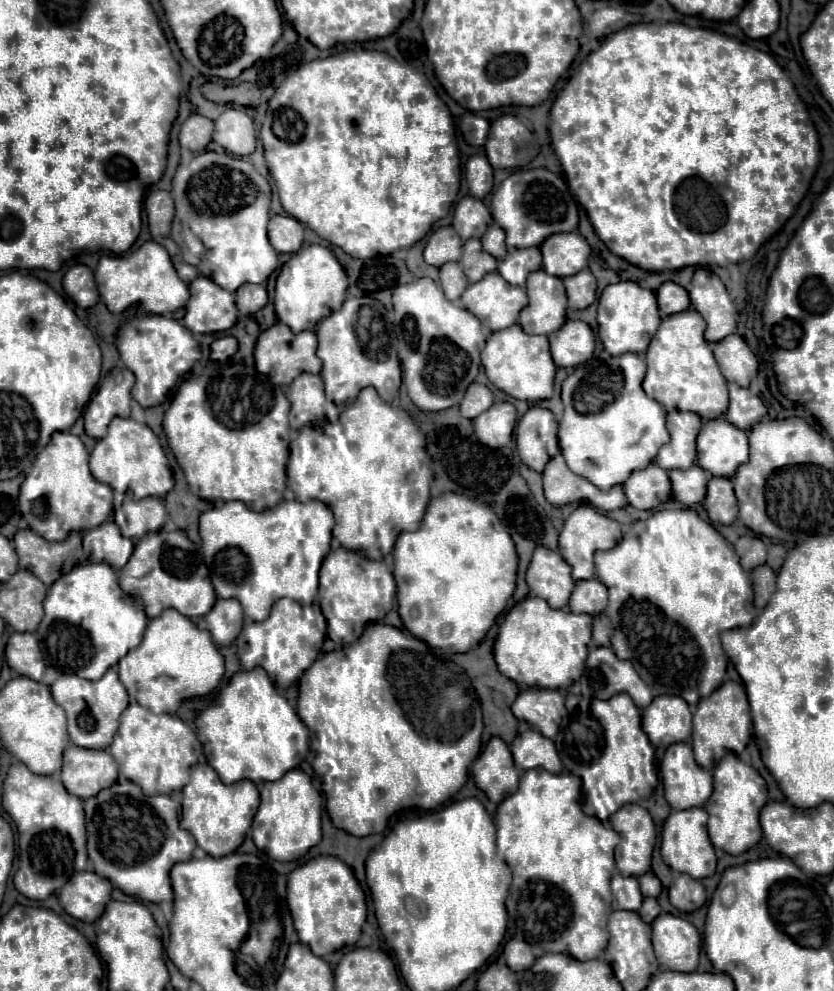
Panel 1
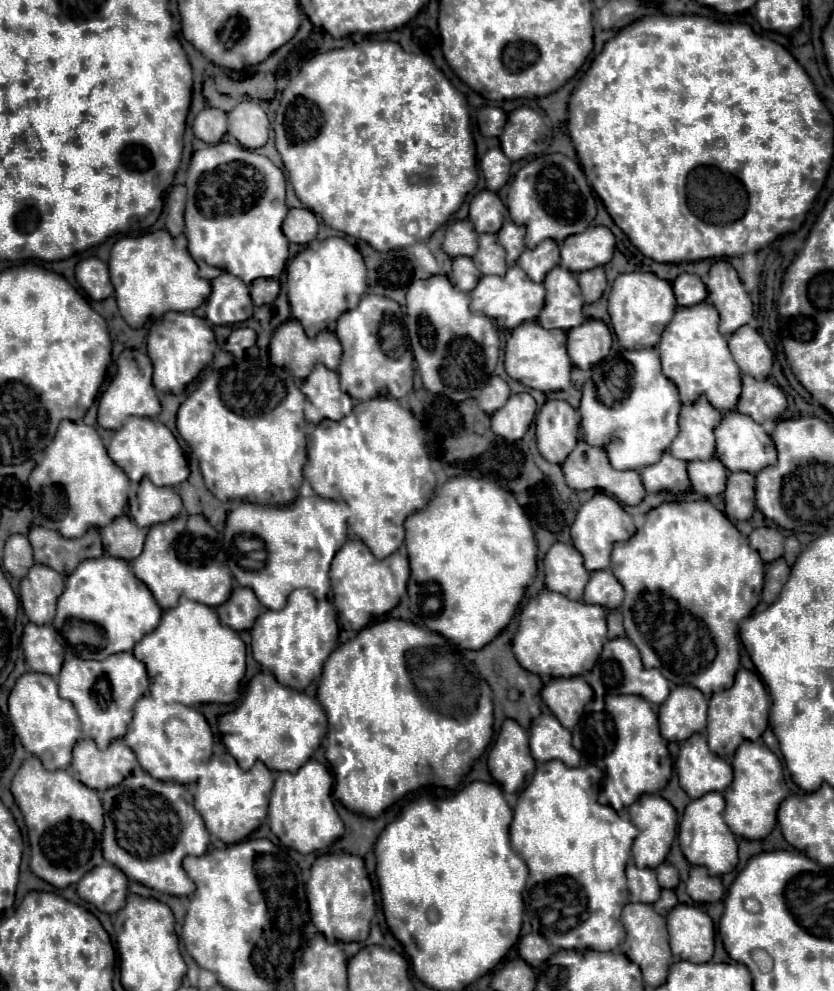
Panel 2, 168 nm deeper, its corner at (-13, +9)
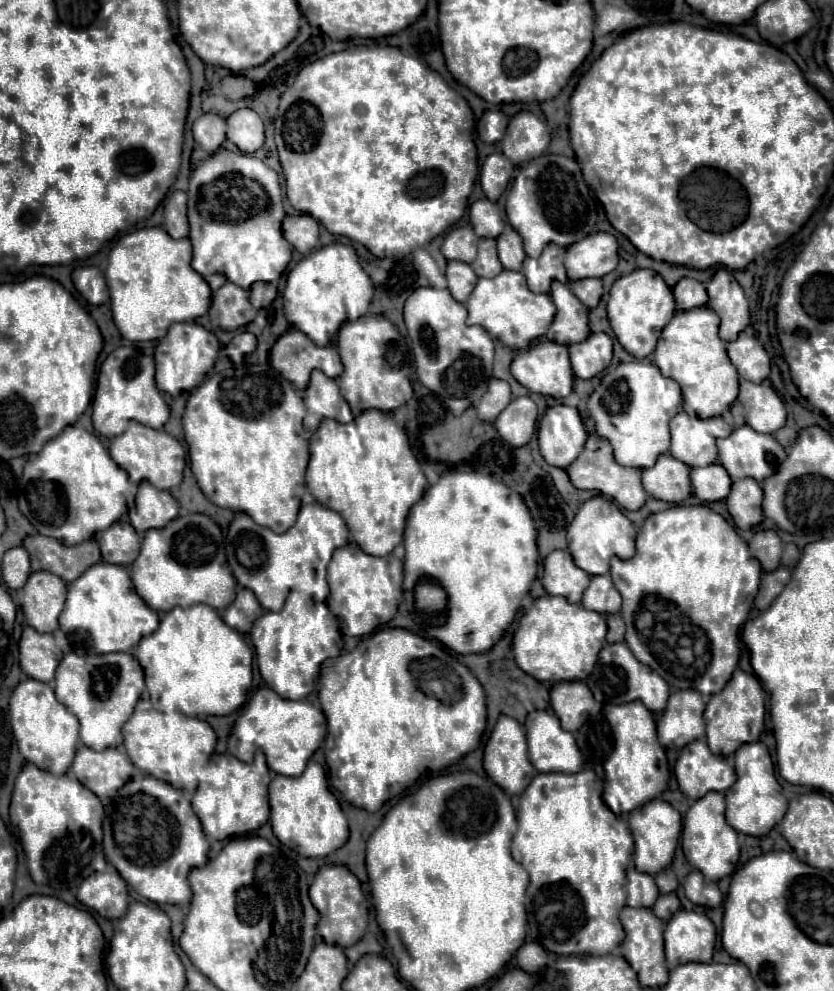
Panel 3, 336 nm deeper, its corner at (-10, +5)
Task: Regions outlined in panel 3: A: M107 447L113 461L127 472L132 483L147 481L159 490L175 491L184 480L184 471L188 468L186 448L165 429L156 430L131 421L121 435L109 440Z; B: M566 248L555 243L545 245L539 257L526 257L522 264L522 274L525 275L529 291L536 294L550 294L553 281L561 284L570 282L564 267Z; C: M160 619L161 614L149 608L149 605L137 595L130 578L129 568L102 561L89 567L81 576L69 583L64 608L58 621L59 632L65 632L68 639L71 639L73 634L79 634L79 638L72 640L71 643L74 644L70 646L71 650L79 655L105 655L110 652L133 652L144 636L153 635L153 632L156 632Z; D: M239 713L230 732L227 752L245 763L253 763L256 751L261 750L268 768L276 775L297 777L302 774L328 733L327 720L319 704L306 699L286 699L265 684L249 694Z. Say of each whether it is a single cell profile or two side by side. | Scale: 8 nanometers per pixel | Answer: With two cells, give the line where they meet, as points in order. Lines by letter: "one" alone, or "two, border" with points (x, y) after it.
A: one
B: one
C: one
D: one

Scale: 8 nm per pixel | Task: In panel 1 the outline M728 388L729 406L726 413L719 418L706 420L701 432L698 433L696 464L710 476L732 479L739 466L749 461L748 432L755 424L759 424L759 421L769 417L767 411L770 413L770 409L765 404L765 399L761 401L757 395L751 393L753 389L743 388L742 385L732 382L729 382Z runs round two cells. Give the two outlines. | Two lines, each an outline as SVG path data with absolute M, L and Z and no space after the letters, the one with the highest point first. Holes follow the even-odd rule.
M729 382L728 388L729 406L724 419L735 425L736 429L749 432L755 424L769 417L767 411L770 413L770 409L765 399L761 401L757 395L753 395L753 389L732 382Z
M724 416L706 420L703 423L701 432L698 433L697 446L697 463L710 476L726 477L732 479L736 475L739 466L747 463L750 456L748 442L748 432L736 429L731 425Z

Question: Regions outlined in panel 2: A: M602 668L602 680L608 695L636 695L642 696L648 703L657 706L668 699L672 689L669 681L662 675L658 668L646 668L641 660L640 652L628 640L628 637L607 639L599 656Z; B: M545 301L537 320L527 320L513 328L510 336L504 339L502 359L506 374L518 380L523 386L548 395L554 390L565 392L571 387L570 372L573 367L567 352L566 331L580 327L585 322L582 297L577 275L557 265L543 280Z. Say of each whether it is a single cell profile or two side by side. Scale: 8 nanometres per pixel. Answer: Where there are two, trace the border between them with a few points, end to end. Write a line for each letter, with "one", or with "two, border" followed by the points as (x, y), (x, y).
A: one
B: two, border (536, 321), (544, 327), (558, 328), (565, 331)

